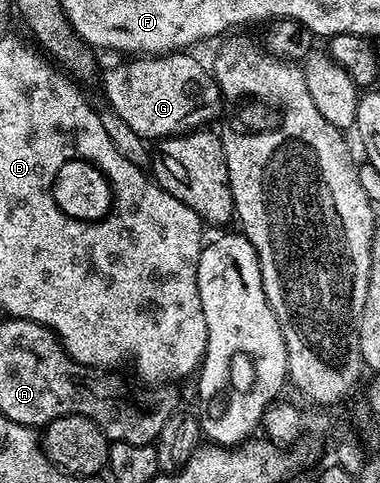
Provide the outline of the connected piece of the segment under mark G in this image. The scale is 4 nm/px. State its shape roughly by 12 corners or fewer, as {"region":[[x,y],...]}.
{"region":[[185,56],[101,74],[105,102],[145,141],[222,111],[213,72]]}

